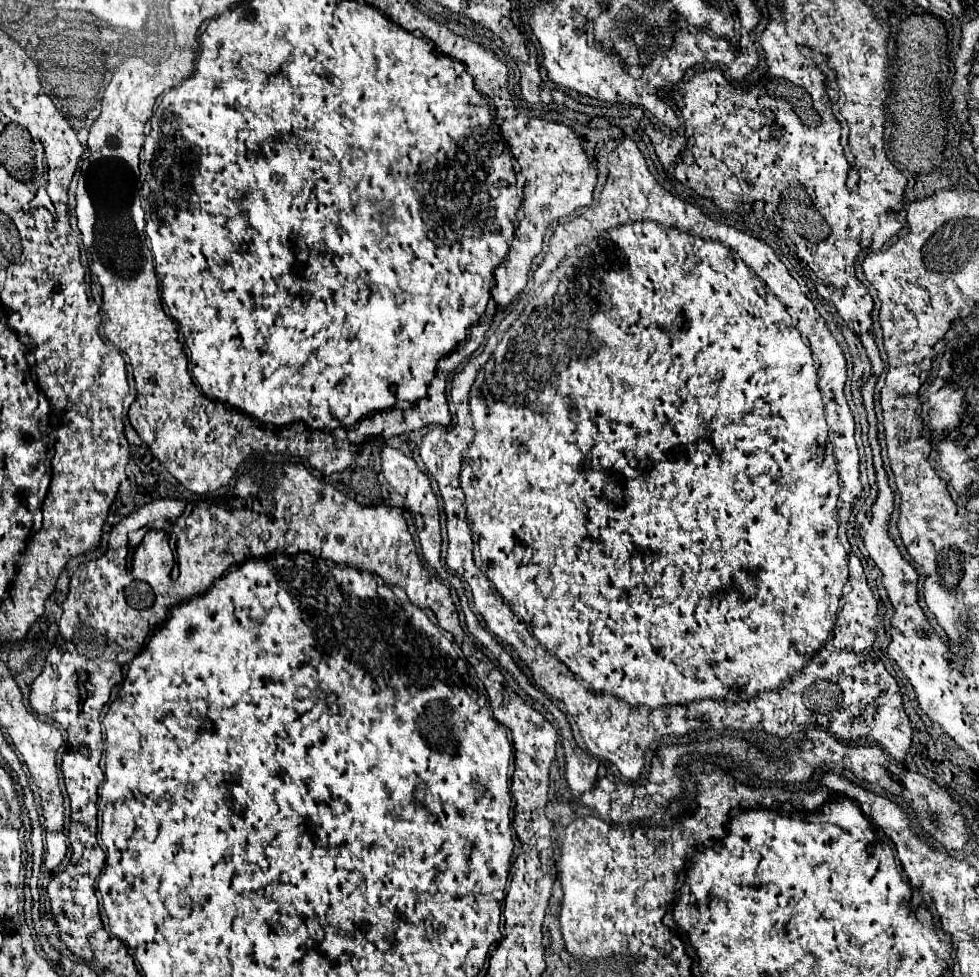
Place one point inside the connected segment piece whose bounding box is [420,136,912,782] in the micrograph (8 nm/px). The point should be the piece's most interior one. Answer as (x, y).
(652, 487)

